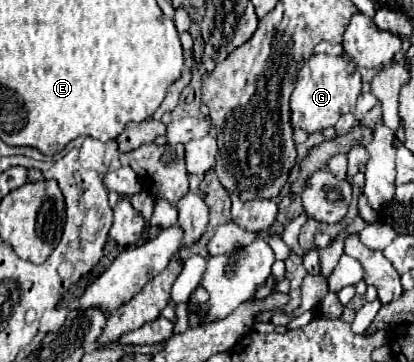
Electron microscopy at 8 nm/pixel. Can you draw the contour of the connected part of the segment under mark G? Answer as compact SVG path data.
M312 55L300 69L296 83L294 83L294 91L290 95L290 119L292 119L292 127L294 129L304 129L308 133L316 133L316 131L324 131L326 127L334 127L336 121L340 119L340 115L344 113L352 113L356 99L360 95L360 73L358 67L352 59L348 57L334 57L334 55Z

